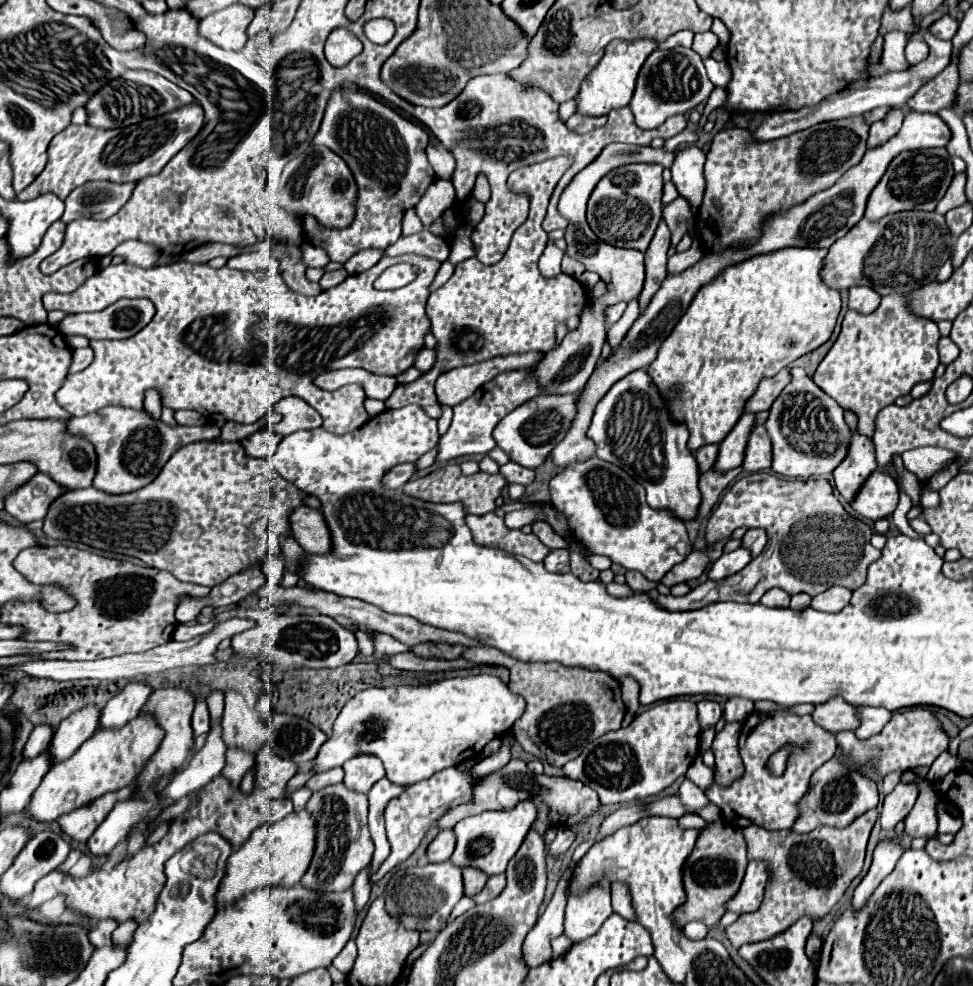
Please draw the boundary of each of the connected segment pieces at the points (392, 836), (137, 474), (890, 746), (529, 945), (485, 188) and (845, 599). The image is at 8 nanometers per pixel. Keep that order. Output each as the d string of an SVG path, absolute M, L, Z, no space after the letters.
M511 732L501 738L503 746L501 746L501 750L497 754L493 754L489 758L483 758L481 762L471 766L471 770L459 772L457 768L445 768L441 772L435 772L435 776L431 776L427 780L421 780L419 784L405 786L403 794L399 794L397 798L387 802L385 828L387 828L387 838L389 838L389 844L391 844L391 856L381 864L377 874L373 874L373 878L371 878L373 882L381 880L389 870L403 864L417 850L417 846L421 844L421 840L429 832L429 828L433 828L437 824L437 820L441 816L445 816L453 806L469 804L473 800L473 790L475 790L475 786L477 786L477 782L481 778L501 770L509 762L509 746L507 746L509 736L511 736Z
M107 406L91 414L91 422L83 422L83 418L71 418L67 422L67 430L71 430L71 434L83 436L95 446L99 468L93 486L107 494L129 494L139 488L145 488L147 484L151 484L151 480L155 480L167 460L181 446L199 440L213 440L221 433L221 428L214 424L169 428L161 420L153 420L147 412L119 406Z
M919 706L919 708L903 708L899 712L893 712L885 728L867 740L859 740L853 732L837 732L835 740L841 754L845 758L851 758L855 766L875 770L883 778L889 772L897 772L897 770L905 772L905 770L913 770L915 766L931 766L933 760L947 750L951 738L945 732L939 718L935 716L935 712L929 706Z
M571 868L563 874L543 916L537 920L537 924L533 926L533 930L527 934L523 942L523 958L527 968L541 966L551 960L551 940L563 934L563 910L567 902L569 880L571 880Z
M477 176L475 188L473 188L473 196L475 196L479 202L487 202L487 200L489 200L489 182L487 182L485 176Z
M833 586L827 592L815 596L811 606L815 610L823 610L823 612L839 612L843 606L849 604L849 600L851 600L851 590L841 588L841 586Z

